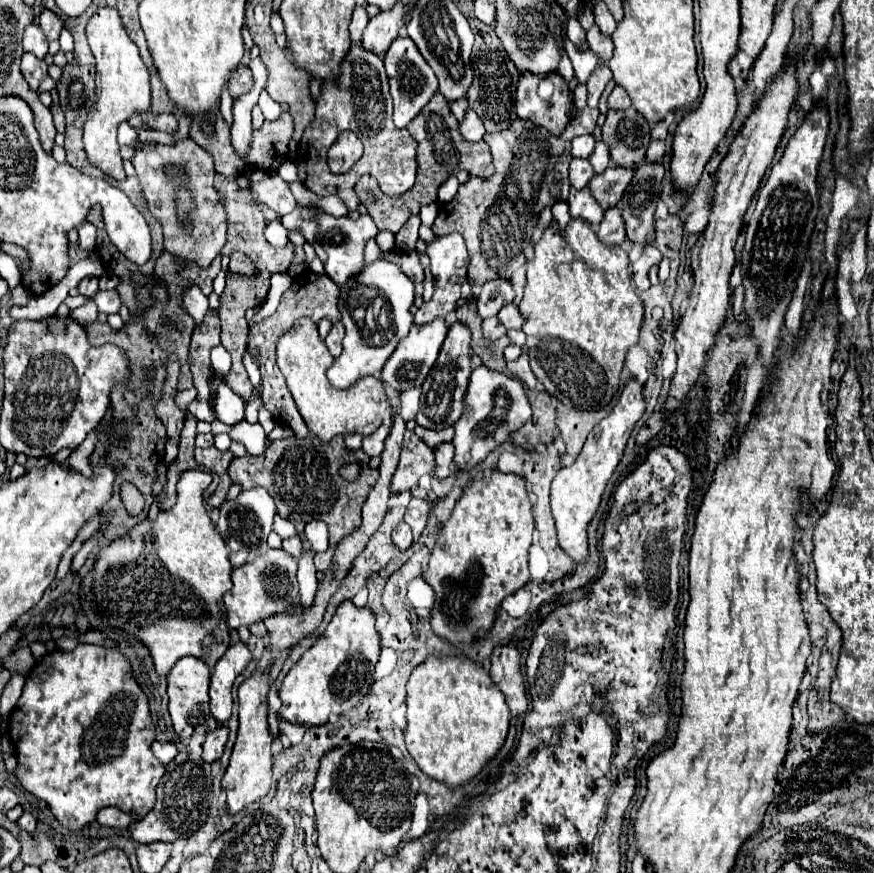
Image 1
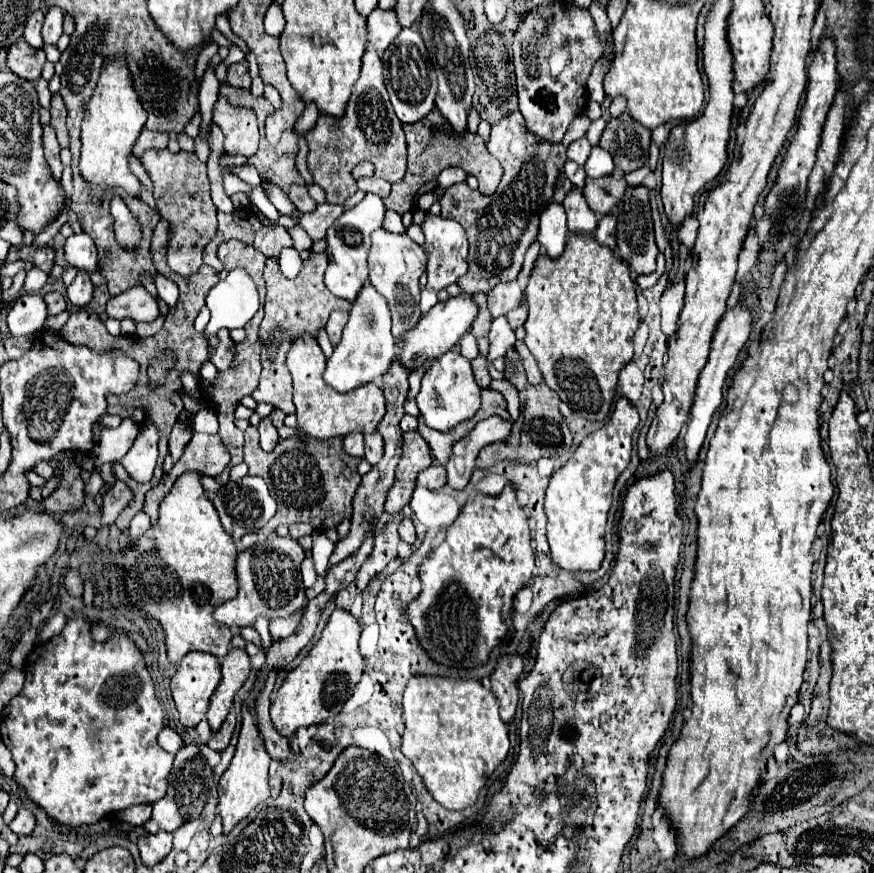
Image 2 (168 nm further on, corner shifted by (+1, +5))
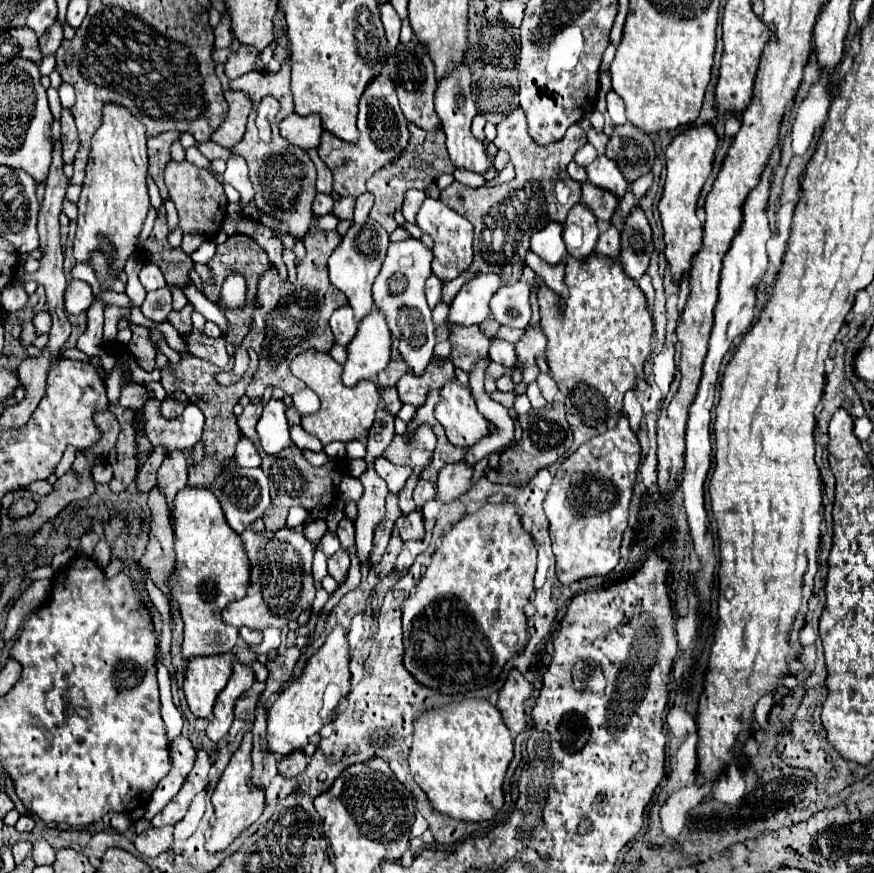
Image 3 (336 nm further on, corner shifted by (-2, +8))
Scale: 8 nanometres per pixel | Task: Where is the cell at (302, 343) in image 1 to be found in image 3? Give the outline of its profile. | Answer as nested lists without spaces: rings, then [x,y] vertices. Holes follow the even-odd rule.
[[[305,350],[291,362],[291,372],[299,380],[303,380],[319,398],[321,408],[315,414],[301,416],[301,426],[305,432],[317,436],[321,444],[329,444],[333,440],[351,442],[351,440],[365,440],[369,428],[375,422],[375,412],[379,406],[379,390],[377,384],[371,380],[363,380],[357,386],[345,386],[341,380],[343,366],[337,364],[329,354],[317,350]]]

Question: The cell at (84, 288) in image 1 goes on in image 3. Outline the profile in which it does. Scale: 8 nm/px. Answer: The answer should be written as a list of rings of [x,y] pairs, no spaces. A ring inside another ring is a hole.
[[[71,280],[65,288],[65,312],[67,314],[83,314],[93,304],[93,292],[87,282]]]

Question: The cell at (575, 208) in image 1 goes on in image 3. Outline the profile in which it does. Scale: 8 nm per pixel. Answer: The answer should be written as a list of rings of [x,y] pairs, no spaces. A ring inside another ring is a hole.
[[[577,204],[569,212],[563,224],[563,240],[565,240],[567,252],[575,260],[585,260],[587,256],[593,254],[597,238],[599,238],[597,218],[583,204]]]

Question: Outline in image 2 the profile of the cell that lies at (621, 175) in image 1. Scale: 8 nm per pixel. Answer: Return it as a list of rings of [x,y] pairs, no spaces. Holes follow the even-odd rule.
[[[604,175],[598,179],[588,177],[582,193],[584,193],[592,211],[606,215],[616,207],[616,203],[624,195],[626,187],[628,187],[628,183],[622,175]]]

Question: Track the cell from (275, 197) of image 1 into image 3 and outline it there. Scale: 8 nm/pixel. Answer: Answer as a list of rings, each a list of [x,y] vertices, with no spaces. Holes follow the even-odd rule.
[[[317,194],[315,202],[313,202],[313,214],[315,216],[325,216],[333,210],[333,204],[335,204],[335,200],[329,194]]]

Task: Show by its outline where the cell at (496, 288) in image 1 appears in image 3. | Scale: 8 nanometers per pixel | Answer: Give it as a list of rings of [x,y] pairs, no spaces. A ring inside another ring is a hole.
[[[517,282],[511,286],[501,286],[501,290],[497,290],[491,298],[491,312],[501,326],[527,328],[531,322],[529,284]]]

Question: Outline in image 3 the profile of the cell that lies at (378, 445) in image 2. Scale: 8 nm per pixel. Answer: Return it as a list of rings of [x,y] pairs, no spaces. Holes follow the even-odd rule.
[[[377,458],[375,470],[377,470],[377,474],[387,482],[389,492],[399,492],[399,490],[403,490],[407,478],[411,476],[411,468],[391,464],[391,462],[387,462],[385,458]]]

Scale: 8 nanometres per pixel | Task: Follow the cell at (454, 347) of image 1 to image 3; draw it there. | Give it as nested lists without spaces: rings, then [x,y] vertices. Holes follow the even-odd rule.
[[[451,380],[441,388],[435,418],[445,428],[453,446],[471,448],[481,438],[489,436],[489,420],[479,414],[471,390],[457,380]]]

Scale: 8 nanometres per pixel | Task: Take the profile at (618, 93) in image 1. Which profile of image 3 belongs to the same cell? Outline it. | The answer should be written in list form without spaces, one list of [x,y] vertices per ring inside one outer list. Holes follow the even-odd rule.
[[[613,90],[607,94],[607,112],[609,112],[609,116],[611,116],[611,120],[613,120],[615,126],[621,126],[621,124],[627,122],[623,100],[621,100],[619,94],[615,94]]]

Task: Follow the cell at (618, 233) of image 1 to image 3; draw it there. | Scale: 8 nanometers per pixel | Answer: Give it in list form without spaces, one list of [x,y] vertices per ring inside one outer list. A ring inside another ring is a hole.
[[[609,226],[609,230],[607,230],[607,232],[603,232],[603,234],[599,236],[599,242],[597,242],[595,254],[617,260],[617,258],[619,258],[619,250],[621,250],[619,230],[617,230],[615,226]]]

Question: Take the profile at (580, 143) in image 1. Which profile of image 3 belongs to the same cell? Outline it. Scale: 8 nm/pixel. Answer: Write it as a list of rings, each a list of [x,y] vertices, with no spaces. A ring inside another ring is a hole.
[[[585,144],[585,146],[579,148],[577,154],[575,154],[575,162],[577,162],[579,166],[589,166],[595,158],[597,158],[597,152],[595,152],[595,148],[593,148],[591,144]]]

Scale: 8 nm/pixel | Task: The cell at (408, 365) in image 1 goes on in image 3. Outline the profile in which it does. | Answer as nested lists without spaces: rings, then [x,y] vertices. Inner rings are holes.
[[[479,274],[471,278],[471,282],[463,284],[463,288],[457,292],[451,308],[445,328],[449,330],[451,324],[471,326],[481,324],[489,316],[489,300],[491,296],[503,286],[501,278],[497,274]]]

